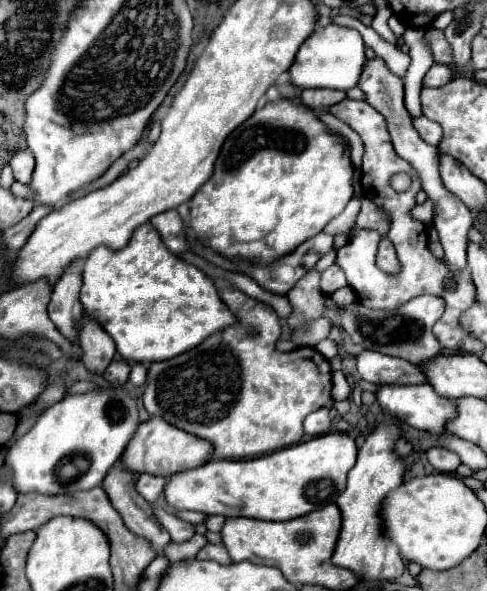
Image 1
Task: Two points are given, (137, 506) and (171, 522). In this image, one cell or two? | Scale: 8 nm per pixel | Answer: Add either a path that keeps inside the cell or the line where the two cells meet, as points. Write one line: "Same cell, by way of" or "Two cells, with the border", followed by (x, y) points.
Two cells, with the border (154, 504), (153, 511), (156, 513), (158, 520), (161, 522), (161, 525), (163, 525), (163, 527), (169, 532), (172, 542)

